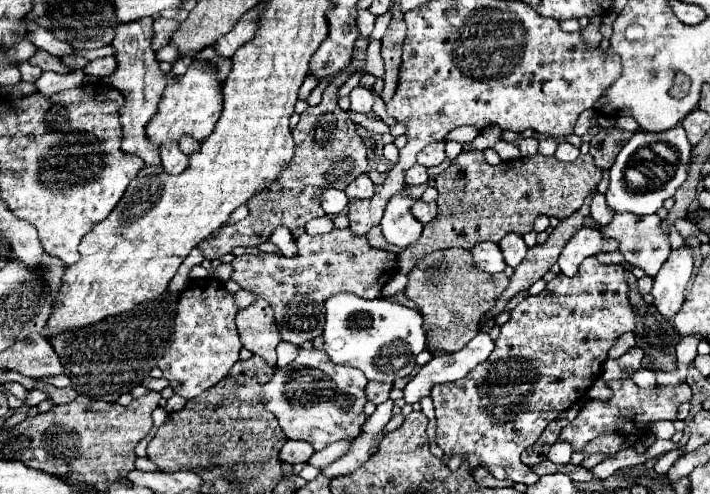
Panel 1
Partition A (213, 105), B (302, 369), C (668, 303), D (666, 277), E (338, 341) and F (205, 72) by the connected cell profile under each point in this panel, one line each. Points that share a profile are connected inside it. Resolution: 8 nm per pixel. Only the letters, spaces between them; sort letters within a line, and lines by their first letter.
A F
B
C D
E

